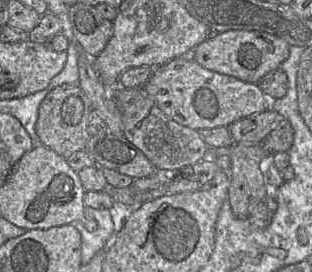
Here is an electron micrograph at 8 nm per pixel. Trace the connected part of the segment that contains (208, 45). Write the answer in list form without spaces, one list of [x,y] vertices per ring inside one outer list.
[[[230,30],[213,33],[196,46],[190,56],[206,69],[256,84],[268,72],[280,68],[289,56],[289,47],[285,40],[265,32]]]

